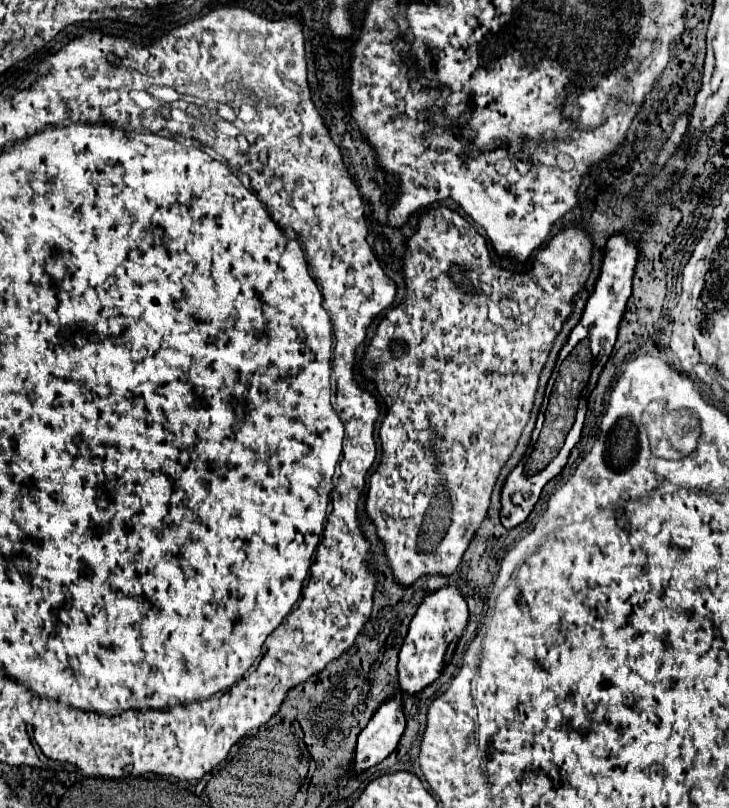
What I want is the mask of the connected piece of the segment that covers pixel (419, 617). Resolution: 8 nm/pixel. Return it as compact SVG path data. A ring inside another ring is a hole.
M456 586L440 588L434 594L428 594L418 608L416 616L410 622L408 636L400 648L398 660L398 690L408 696L420 694L424 688L434 684L442 670L450 664L456 644L468 622L468 606Z

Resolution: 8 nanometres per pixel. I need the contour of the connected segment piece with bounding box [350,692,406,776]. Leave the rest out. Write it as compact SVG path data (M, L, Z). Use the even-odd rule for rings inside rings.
M396 692L394 698L390 698L378 708L378 712L368 722L366 730L360 732L352 766L350 766L352 776L360 776L368 768L388 758L394 752L404 732L404 726L406 720L402 714L402 698L400 692Z

